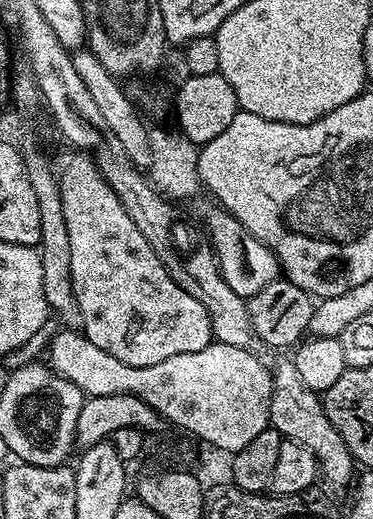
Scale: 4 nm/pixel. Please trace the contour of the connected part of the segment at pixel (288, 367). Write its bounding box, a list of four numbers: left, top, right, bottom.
[269,358,356,489]

